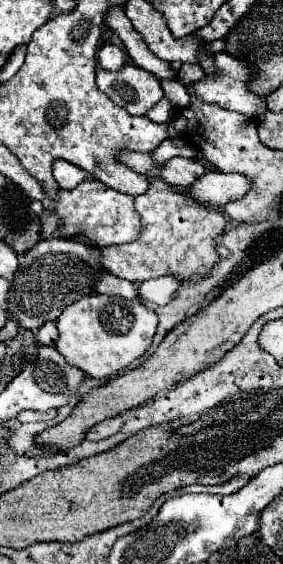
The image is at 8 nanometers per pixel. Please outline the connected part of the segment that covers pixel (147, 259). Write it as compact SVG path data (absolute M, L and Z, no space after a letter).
M120 153L118 157L132 171L146 175L152 183L144 195L136 197L136 211L142 217L142 235L134 243L102 249L102 261L106 261L106 269L112 275L132 283L142 283L162 275L172 275L182 283L208 275L216 261L220 261L214 241L224 233L224 215L198 201L186 199L184 193L178 193L176 187L168 185L162 179L164 163L156 163L150 153Z

